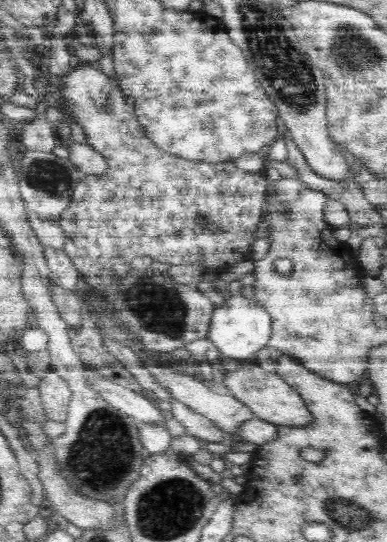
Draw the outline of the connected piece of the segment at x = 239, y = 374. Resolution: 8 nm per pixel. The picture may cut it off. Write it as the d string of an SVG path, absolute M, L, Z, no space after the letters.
M254 364L250 368L228 370L224 376L224 384L230 389L231 394L244 404L254 417L260 418L280 429L308 425L315 419L308 411L300 393L289 385L282 376L274 372L274 367L267 369Z

